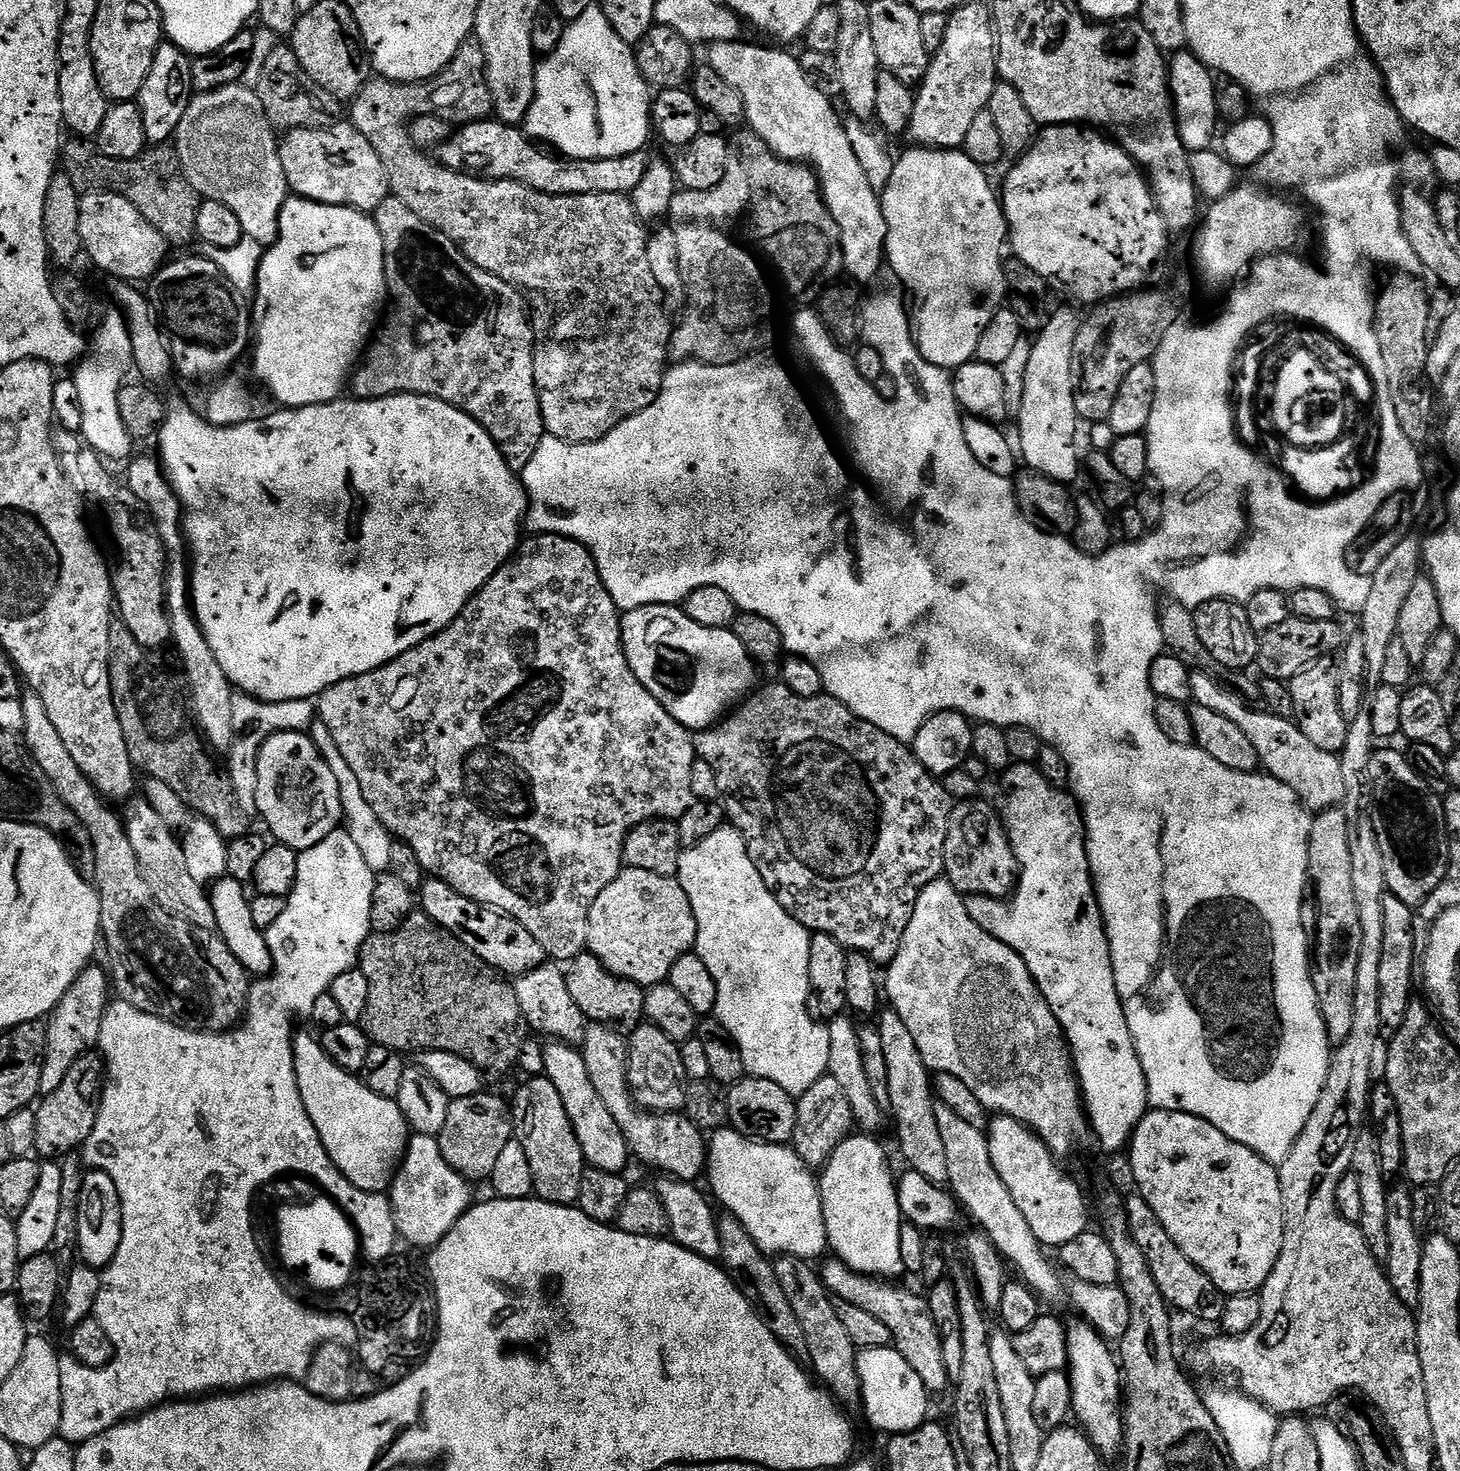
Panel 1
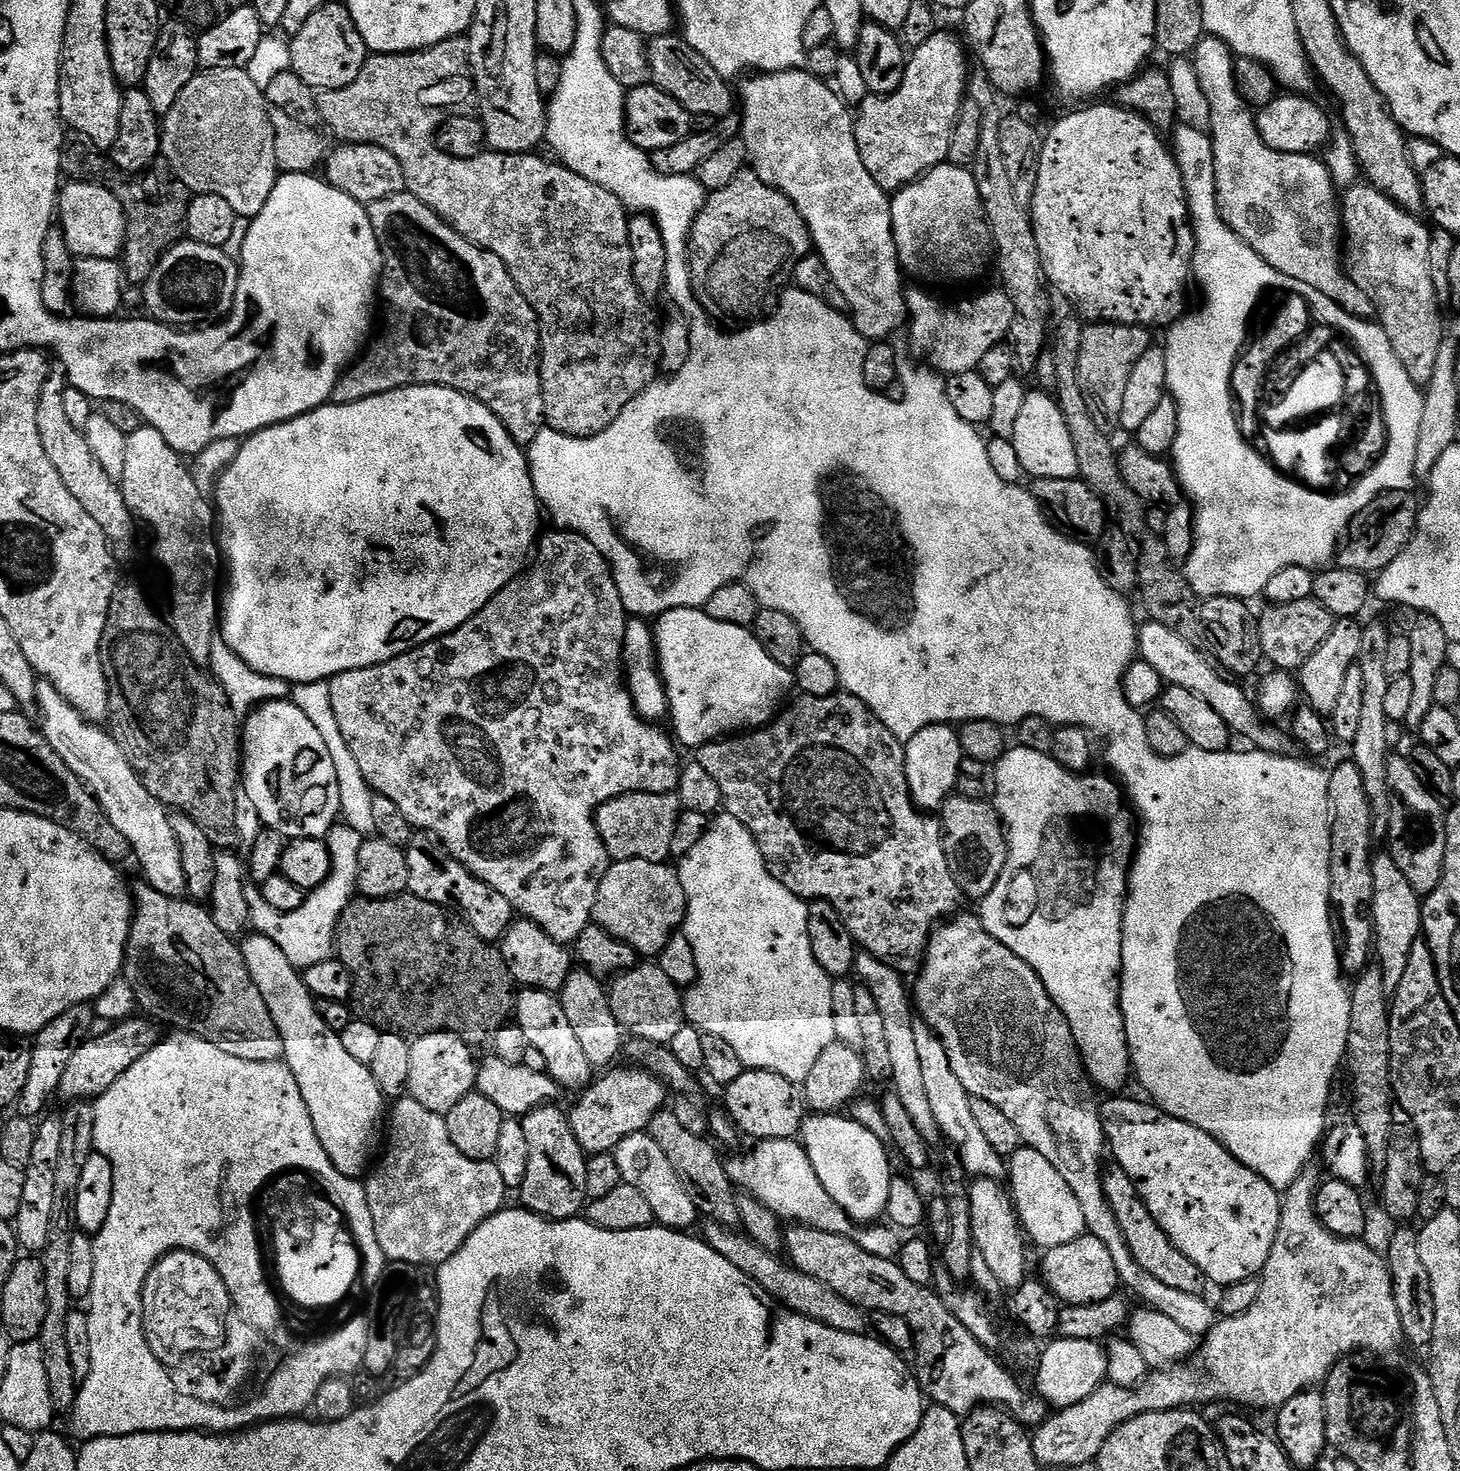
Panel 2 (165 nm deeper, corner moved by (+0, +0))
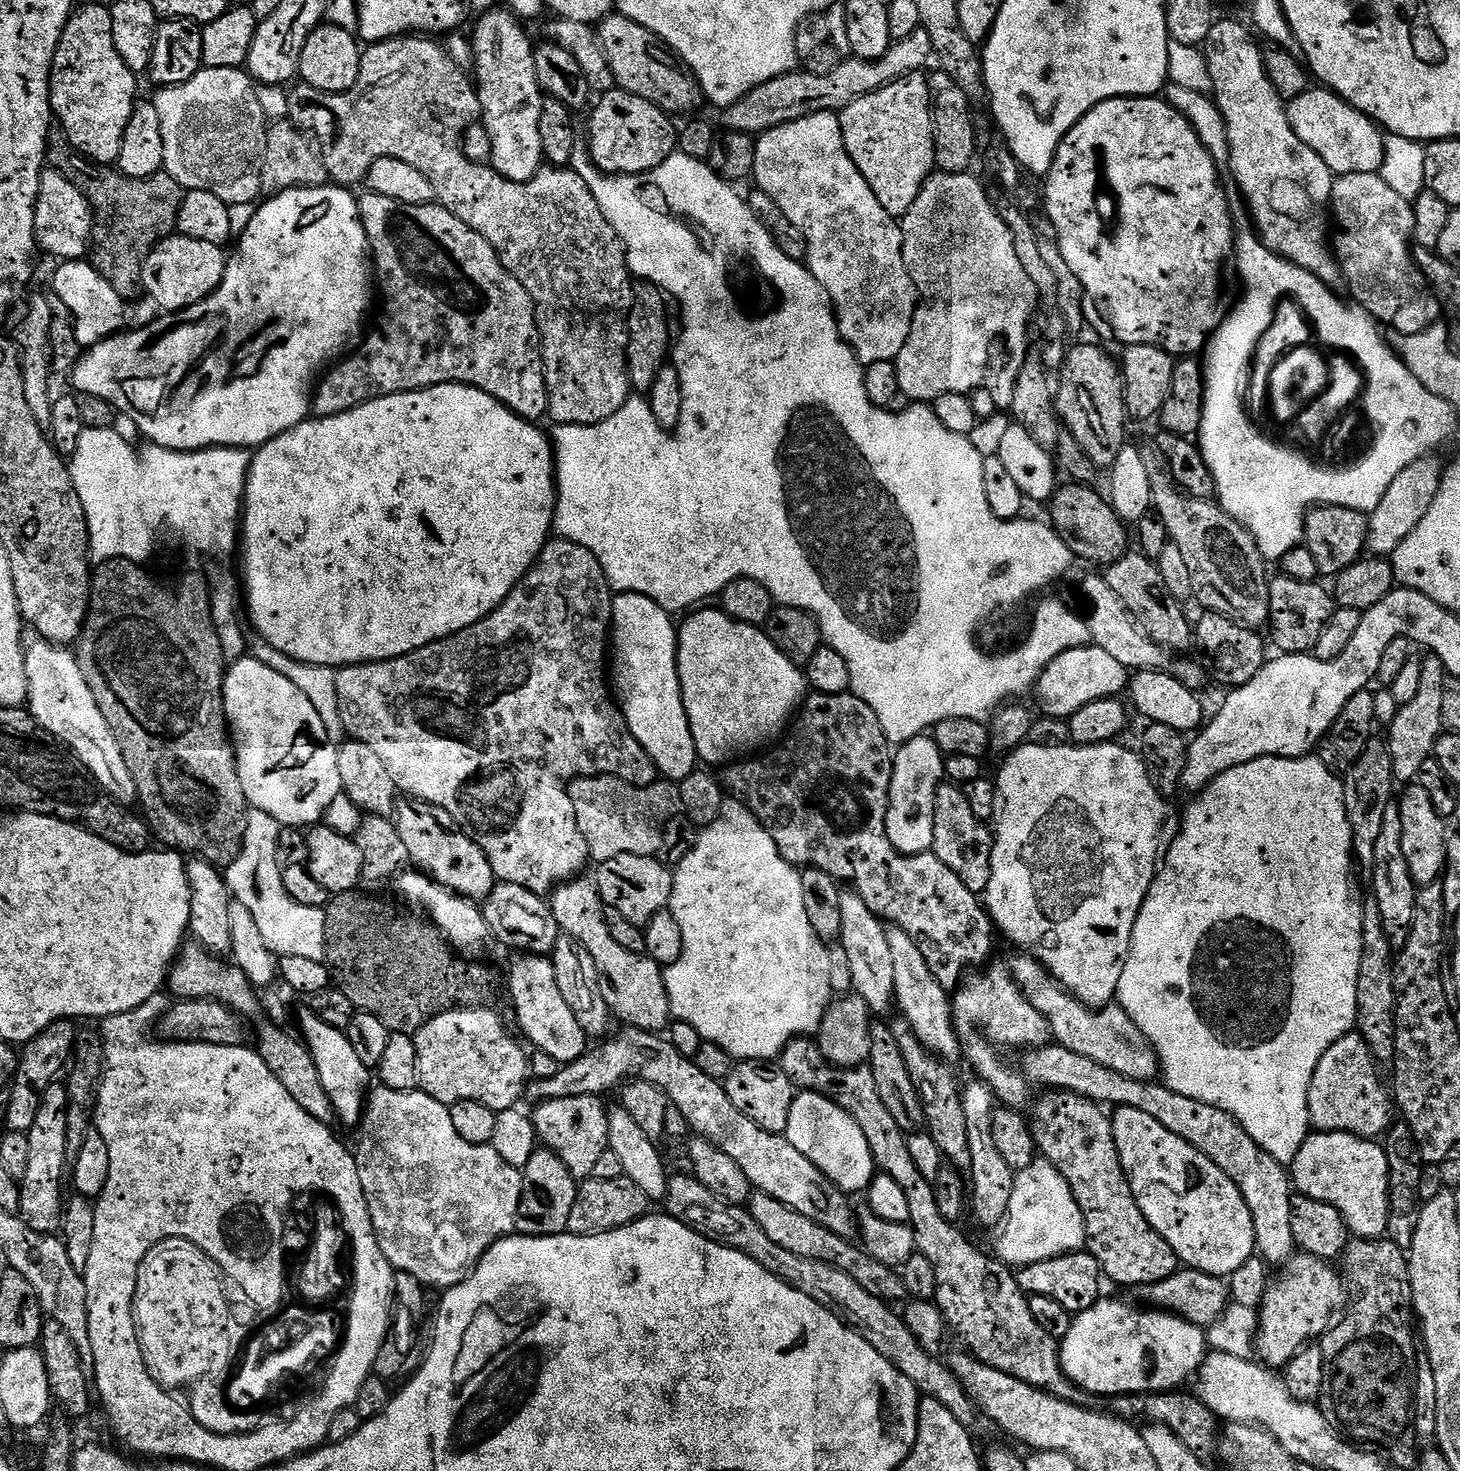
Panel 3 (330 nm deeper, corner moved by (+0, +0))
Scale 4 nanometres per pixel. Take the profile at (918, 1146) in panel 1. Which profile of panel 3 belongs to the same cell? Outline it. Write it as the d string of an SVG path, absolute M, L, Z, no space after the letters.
M854 890L841 891L839 906L842 913L842 930L838 940L848 952L851 965L853 991L863 998L873 1015L886 1013L895 1003L894 958L885 923L876 916Z

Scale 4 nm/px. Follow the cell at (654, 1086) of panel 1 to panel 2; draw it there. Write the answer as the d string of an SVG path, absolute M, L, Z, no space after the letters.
M613 1067L605 1071L601 1080L599 1077L579 1093L580 1101L568 1112L574 1138L578 1138L578 1146L582 1146L588 1156L611 1153L618 1146L618 1142L622 1142L622 1138L647 1132L652 1125L654 1114L658 1114L669 1103L670 1092L663 1080L642 1067L627 1067Z

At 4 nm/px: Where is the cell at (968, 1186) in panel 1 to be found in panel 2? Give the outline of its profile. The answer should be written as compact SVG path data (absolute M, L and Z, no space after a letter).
M916 1018L913 1022L913 1030L915 1045L918 1046L919 1063L923 1071L923 1085L926 1086L926 1095L941 1137L953 1144L949 1145L959 1156L960 1164L969 1177L985 1176L991 1180L1003 1181L1006 1176L1005 1157L999 1156L994 1146L990 1146L989 1140L982 1135L982 1129L970 1111L972 1097L969 1096L966 1086L962 1086L958 1074L950 1070L950 1058L946 1058L946 1046L936 1037L935 1030L925 1020Z

